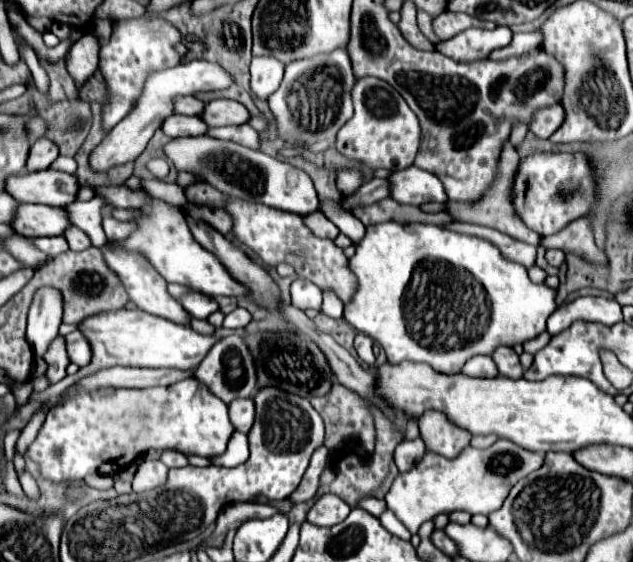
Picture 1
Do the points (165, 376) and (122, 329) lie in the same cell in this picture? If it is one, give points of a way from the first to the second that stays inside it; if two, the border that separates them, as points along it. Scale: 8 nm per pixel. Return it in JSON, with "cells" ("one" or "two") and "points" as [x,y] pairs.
{"cells":"two","points":[[76,386],[86,376],[91,376],[100,370],[113,368],[114,366],[151,369],[175,368],[178,370],[194,371]]}

